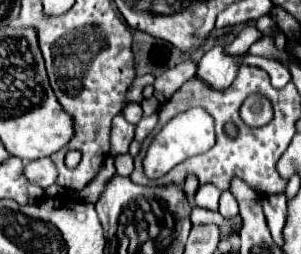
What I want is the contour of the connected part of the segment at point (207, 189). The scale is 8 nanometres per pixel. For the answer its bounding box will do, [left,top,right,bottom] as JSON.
[194,184,220,210]

